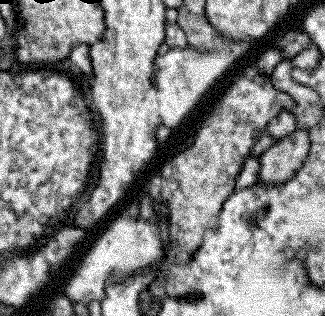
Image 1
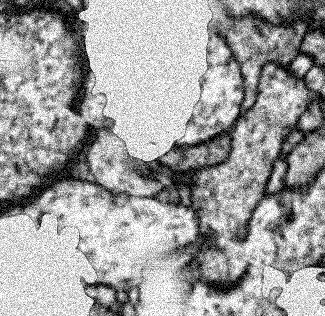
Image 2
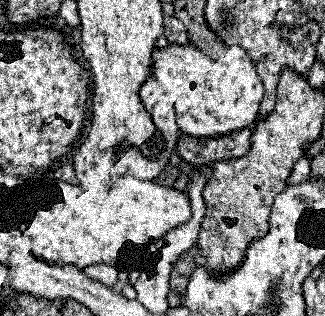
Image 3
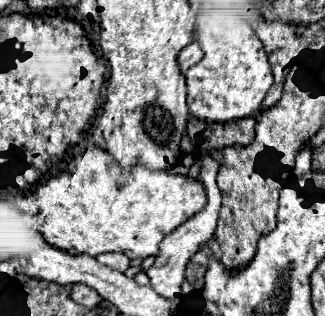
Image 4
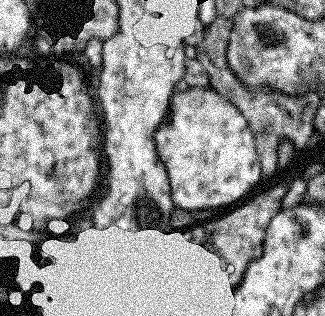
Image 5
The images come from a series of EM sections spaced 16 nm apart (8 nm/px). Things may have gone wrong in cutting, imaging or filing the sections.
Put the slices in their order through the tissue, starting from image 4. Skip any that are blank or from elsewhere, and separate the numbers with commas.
4, 3, 5, 2, 1

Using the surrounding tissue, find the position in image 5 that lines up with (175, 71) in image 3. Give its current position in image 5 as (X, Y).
(194, 118)

